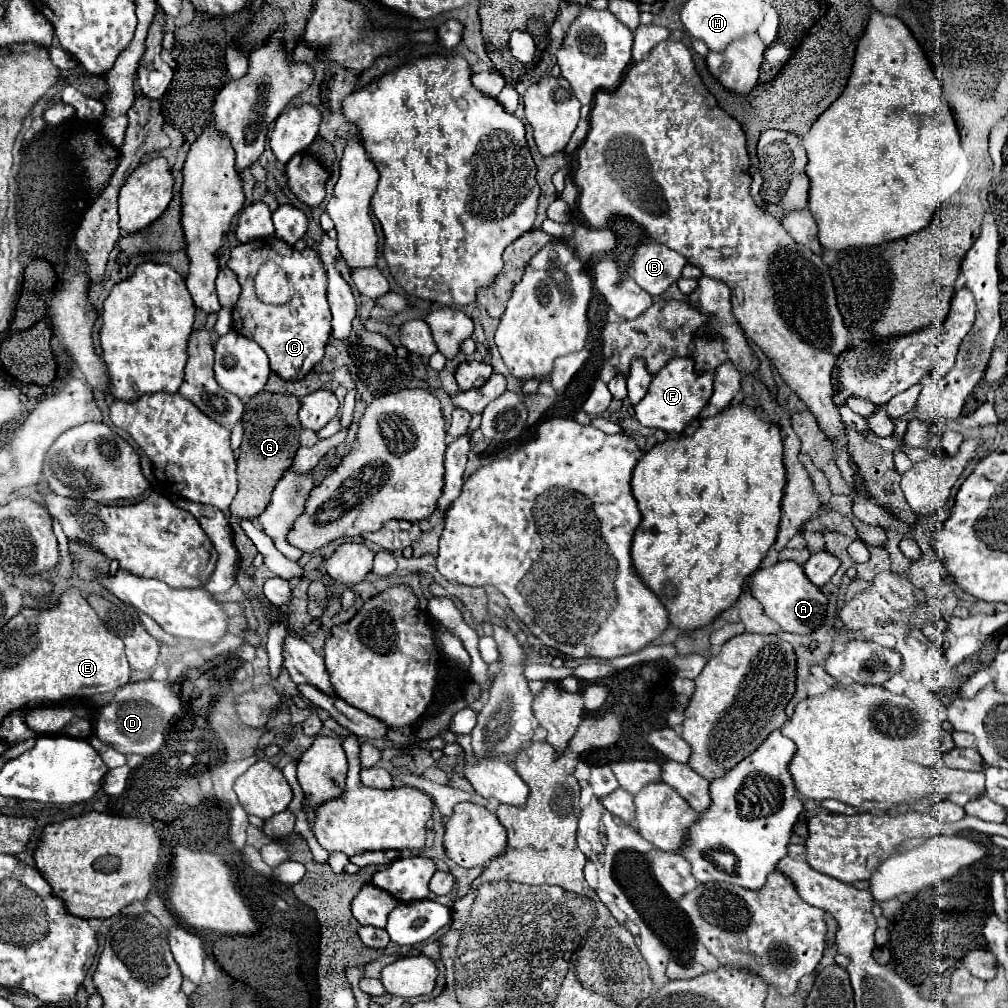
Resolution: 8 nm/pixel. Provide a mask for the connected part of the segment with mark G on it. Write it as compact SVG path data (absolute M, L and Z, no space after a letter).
M260 392L246 404L244 412L244 440L240 444L238 452L238 494L230 504L230 518L232 518L232 530L234 530L234 544L242 558L242 568L248 570L254 556L256 546L252 540L240 530L238 518L254 520L268 504L270 494L278 482L278 478L284 474L284 470L292 464L292 458L296 450L300 448L300 432L302 426L298 422L298 408L300 398L292 394L270 394Z

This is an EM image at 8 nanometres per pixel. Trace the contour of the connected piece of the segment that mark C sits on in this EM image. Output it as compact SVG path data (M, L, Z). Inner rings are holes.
M262 238L238 244L230 252L228 268L236 272L242 286L242 294L232 312L232 330L258 342L270 358L272 372L276 372L280 378L302 380L322 360L324 346L330 338L332 314L326 298L328 278L318 260L318 252L314 248L298 252L290 244L284 244L280 238ZM266 260L276 260L276 264L284 268L288 280L294 286L292 300L282 306L260 302L254 292L254 276L258 274L260 264Z

